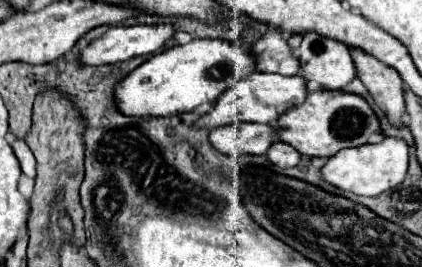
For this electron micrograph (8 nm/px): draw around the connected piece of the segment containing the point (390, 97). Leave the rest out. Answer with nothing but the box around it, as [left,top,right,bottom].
[352,50,406,126]

